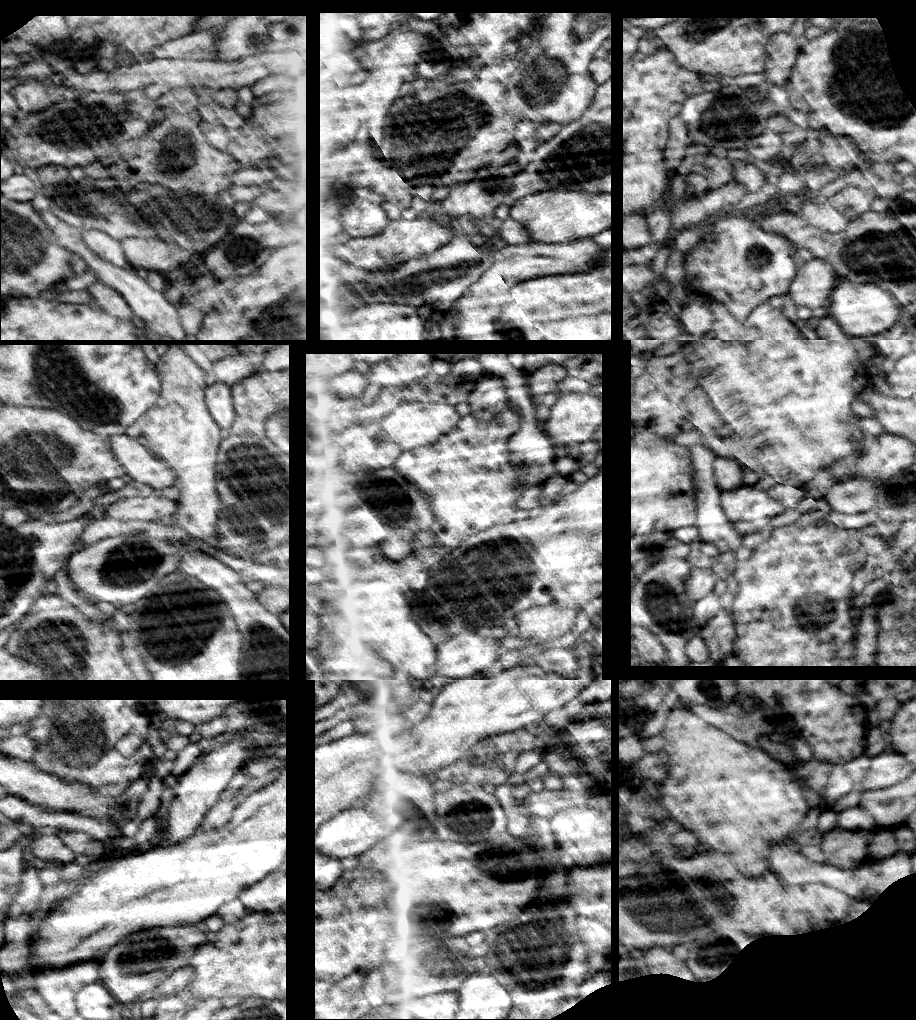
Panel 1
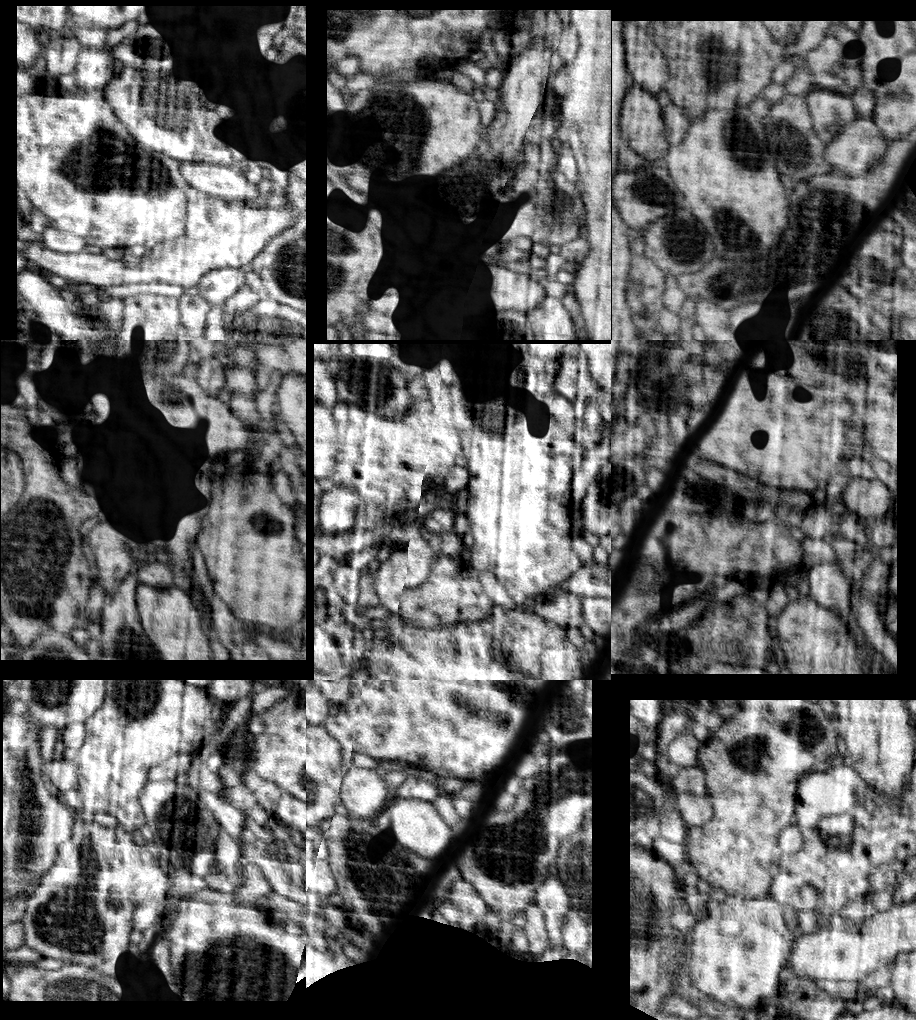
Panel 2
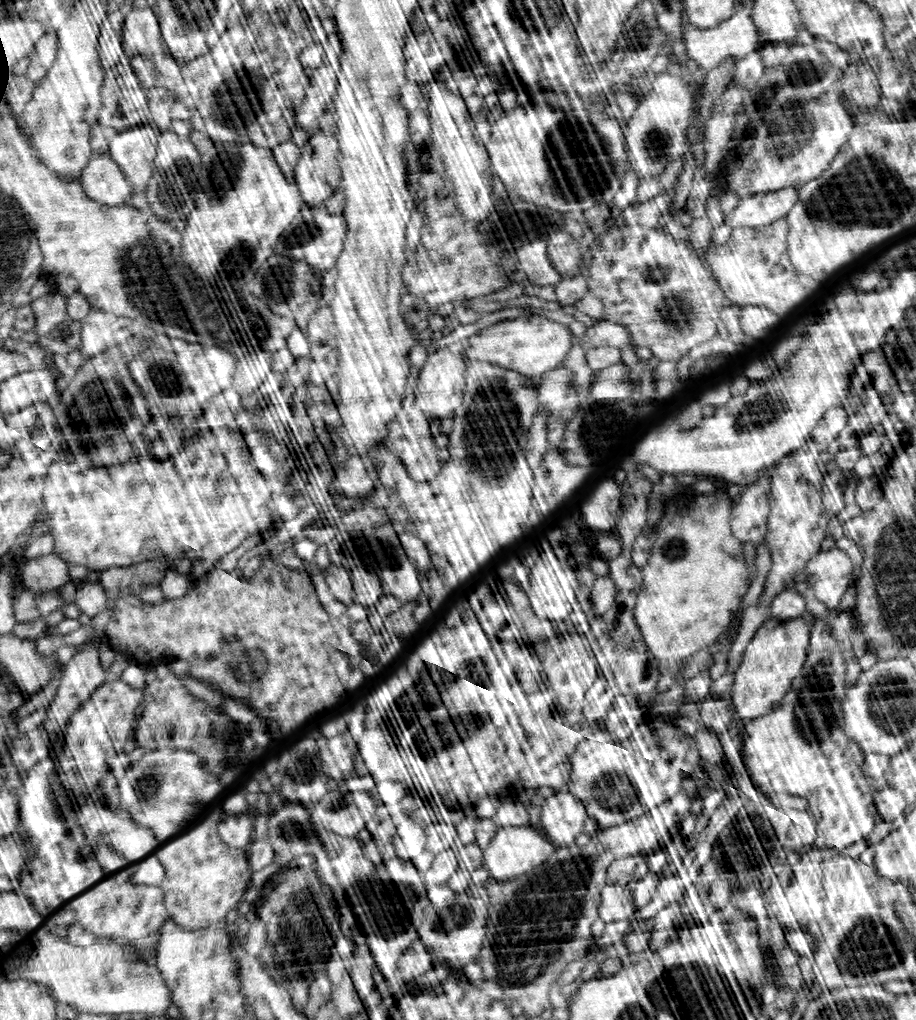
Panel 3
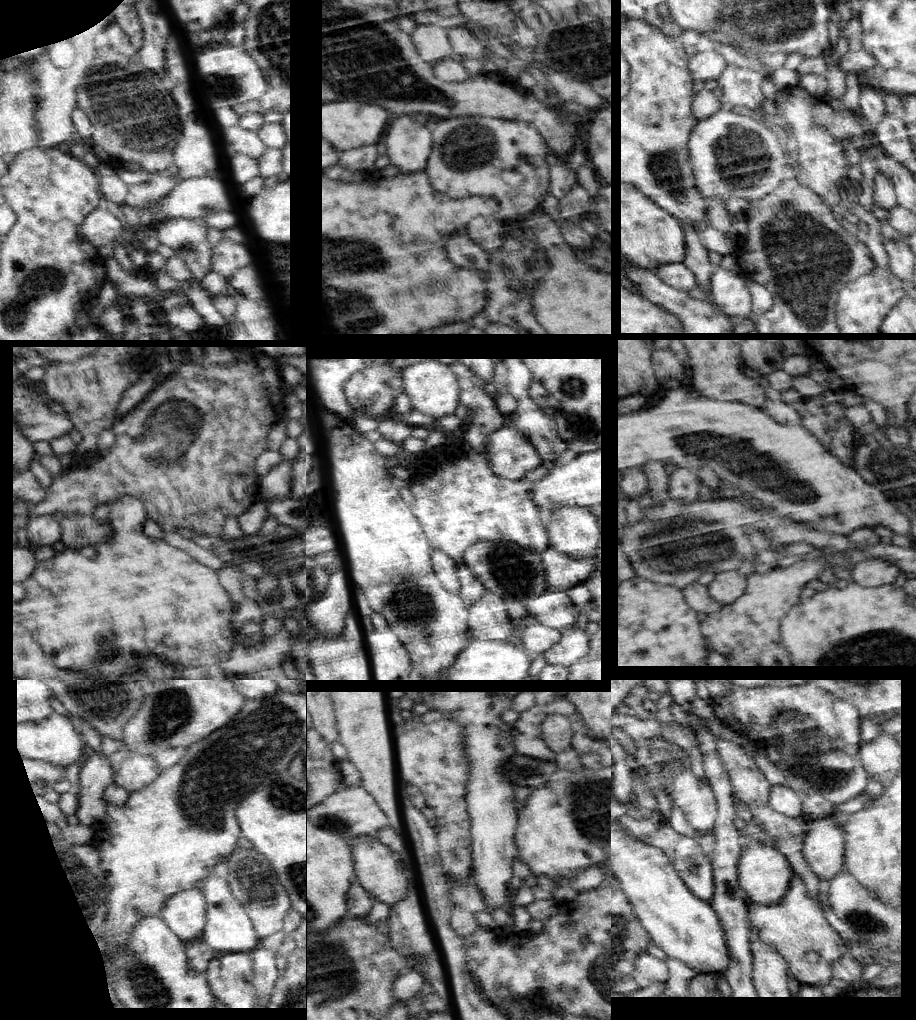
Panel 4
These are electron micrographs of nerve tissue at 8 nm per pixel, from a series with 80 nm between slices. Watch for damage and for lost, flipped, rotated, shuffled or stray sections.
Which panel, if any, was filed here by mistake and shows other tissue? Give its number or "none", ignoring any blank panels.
none

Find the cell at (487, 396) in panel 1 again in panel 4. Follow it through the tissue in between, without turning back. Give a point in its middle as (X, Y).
(511, 456)

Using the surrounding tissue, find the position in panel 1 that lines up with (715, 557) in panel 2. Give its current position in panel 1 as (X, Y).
(818, 690)

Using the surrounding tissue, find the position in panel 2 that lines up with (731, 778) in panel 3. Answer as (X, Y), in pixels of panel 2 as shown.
(223, 746)

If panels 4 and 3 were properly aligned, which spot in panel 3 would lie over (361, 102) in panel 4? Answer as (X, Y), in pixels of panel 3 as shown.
(531, 867)

